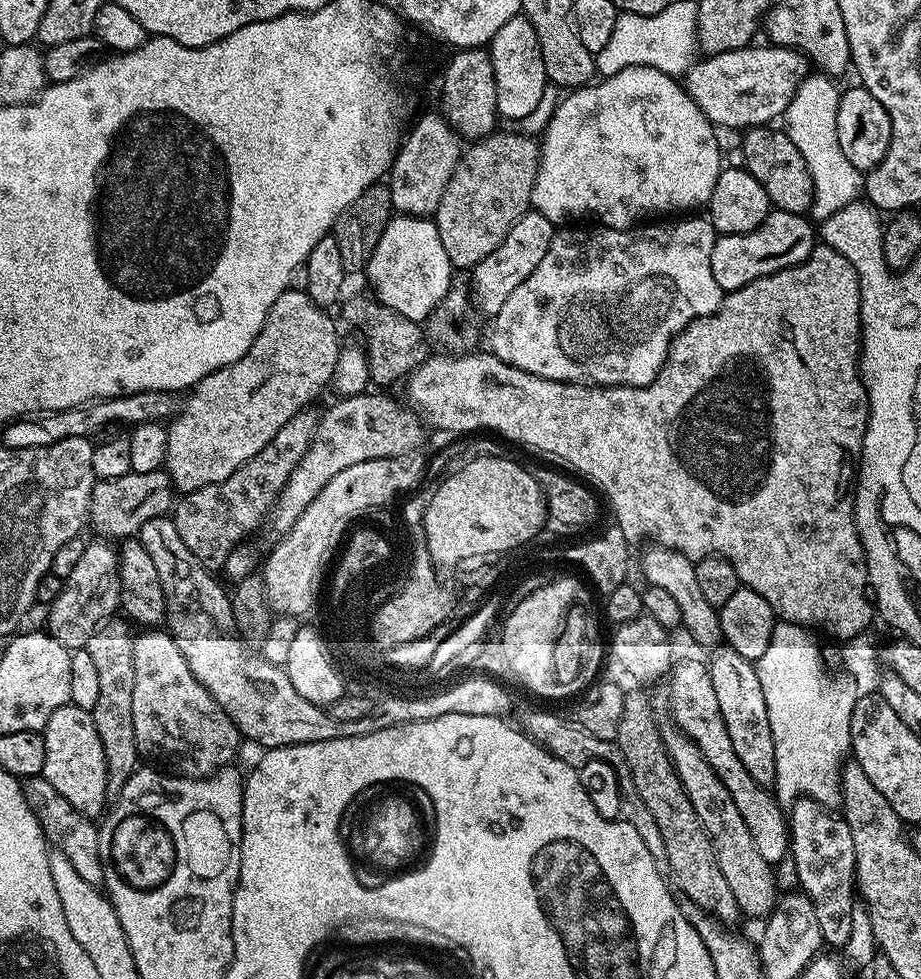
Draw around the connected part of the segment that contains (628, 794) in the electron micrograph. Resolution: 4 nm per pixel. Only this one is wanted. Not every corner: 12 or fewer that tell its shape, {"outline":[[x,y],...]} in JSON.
{"outline":[[552,712],[530,713],[522,728],[567,764],[605,760],[623,819],[638,830],[654,866],[671,877],[662,830],[630,778],[615,743]]}

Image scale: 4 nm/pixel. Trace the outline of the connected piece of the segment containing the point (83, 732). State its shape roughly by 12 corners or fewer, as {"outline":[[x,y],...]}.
{"outline":[[50,714],[43,777],[84,816],[110,800],[92,714]]}

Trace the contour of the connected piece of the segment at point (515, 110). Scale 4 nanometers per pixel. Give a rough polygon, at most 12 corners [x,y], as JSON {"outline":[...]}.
{"outline":[[521,14],[487,49],[496,115],[518,122],[550,86],[538,34]]}

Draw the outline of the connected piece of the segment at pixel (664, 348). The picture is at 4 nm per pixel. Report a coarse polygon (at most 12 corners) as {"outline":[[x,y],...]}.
{"outline":[[700,214],[564,226],[491,317],[538,378],[641,388],[726,293]]}

